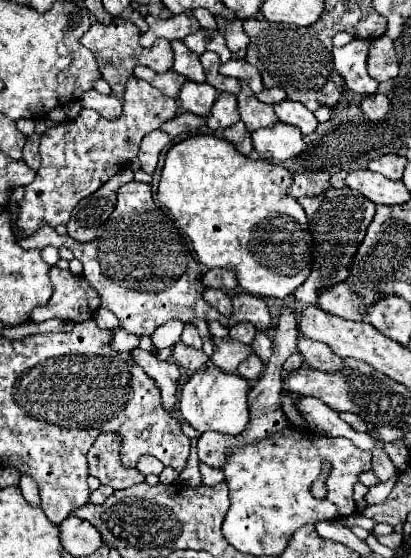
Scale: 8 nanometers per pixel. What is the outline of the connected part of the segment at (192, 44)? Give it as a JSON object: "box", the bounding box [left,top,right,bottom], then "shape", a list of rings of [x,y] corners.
{"box":[184,29,230,63],"shape":[[[200,29],[200,31],[192,33],[192,35],[188,35],[184,39],[184,43],[186,43],[186,47],[190,51],[194,51],[198,55],[202,55],[204,51],[214,51],[214,53],[218,53],[222,63],[226,63],[230,59],[230,49],[228,49],[228,45],[226,45],[226,41],[224,41],[220,31]]]}

